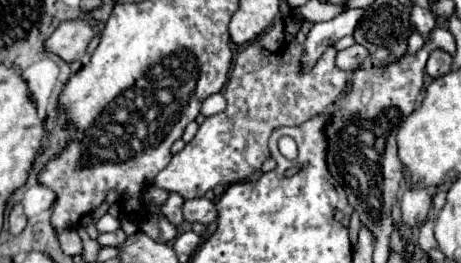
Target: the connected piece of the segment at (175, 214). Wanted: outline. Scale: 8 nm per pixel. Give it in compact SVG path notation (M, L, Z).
M170 194L168 202L160 208L162 214L166 214L166 218L170 218L170 222L174 222L174 226L180 226L182 224L182 204L184 204L184 198L178 198L178 194Z

